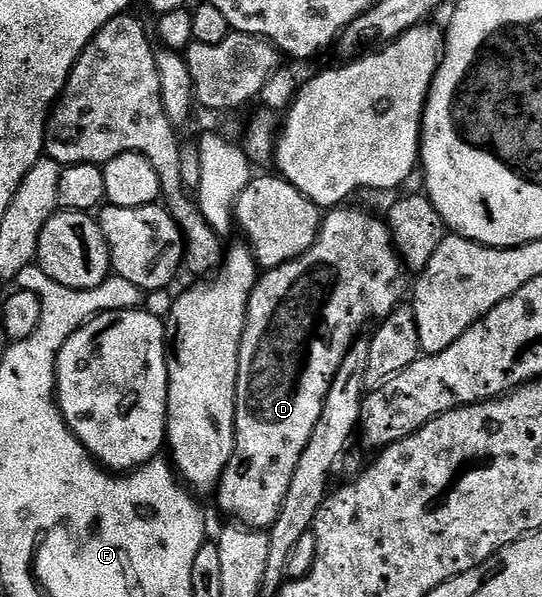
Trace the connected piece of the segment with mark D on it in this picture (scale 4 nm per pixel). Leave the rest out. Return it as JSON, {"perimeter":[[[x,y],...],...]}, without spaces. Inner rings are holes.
{"perimeter":[[[339,205],[333,209],[327,210],[325,212],[322,228],[318,231],[318,236],[316,241],[309,247],[305,253],[298,259],[294,259],[291,263],[285,263],[279,267],[269,268],[259,278],[258,284],[254,287],[254,291],[250,295],[250,300],[248,301],[248,313],[246,314],[246,328],[244,329],[244,337],[240,341],[240,353],[238,354],[238,380],[236,381],[236,441],[234,442],[234,452],[232,457],[228,461],[228,465],[224,469],[222,474],[222,479],[218,482],[218,489],[216,492],[216,498],[218,498],[218,507],[223,511],[224,514],[230,515],[231,520],[237,521],[239,523],[244,523],[248,527],[255,529],[269,529],[272,524],[276,521],[276,517],[280,513],[280,505],[284,505],[284,496],[288,493],[288,485],[292,481],[292,473],[296,473],[296,465],[300,461],[300,453],[304,453],[304,445],[308,445],[308,437],[312,437],[312,429],[316,429],[316,421],[320,421],[320,409],[324,409],[324,397],[328,393],[328,389],[332,385],[332,377],[336,377],[336,369],[340,369],[340,361],[344,361],[346,356],[346,351],[354,344],[354,340],[359,338],[363,334],[362,331],[366,327],[366,322],[370,318],[374,318],[374,321],[381,321],[387,319],[393,311],[403,302],[402,299],[402,275],[404,276],[404,268],[401,259],[398,258],[398,252],[394,249],[394,237],[390,233],[390,228],[385,222],[382,223],[374,215],[369,215],[366,211],[357,211],[356,208],[350,207],[351,205]]]}

